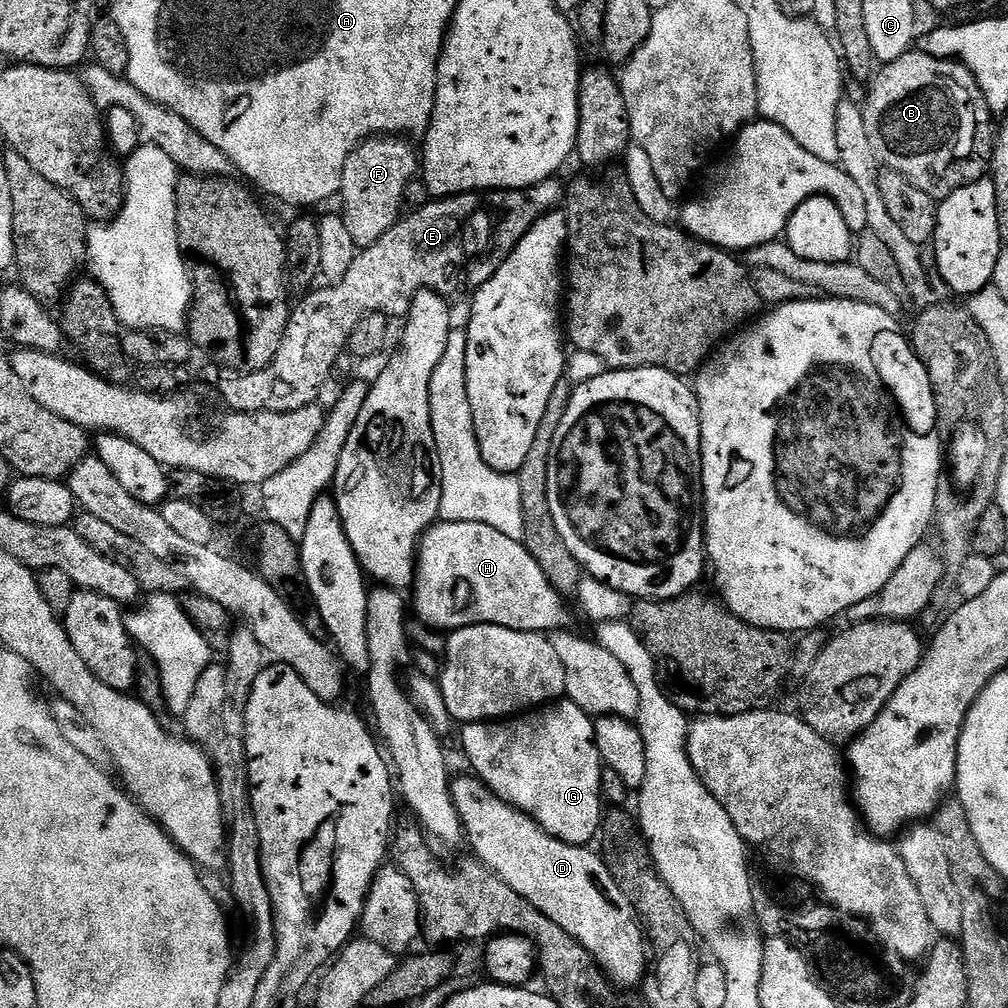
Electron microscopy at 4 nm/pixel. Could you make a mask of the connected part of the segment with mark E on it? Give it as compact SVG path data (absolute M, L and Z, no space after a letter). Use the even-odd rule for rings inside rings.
M464 192L460 196L433 199L433 204L424 204L409 216L407 213L378 242L357 251L350 270L341 280L317 292L309 291L309 296L291 309L282 346L271 366L257 372L232 374L229 380L221 382L223 403L233 412L254 413L293 412L317 403L321 399L320 387L327 382L336 359L345 355L350 334L354 334L354 326L362 317L383 312L389 318L404 318L410 302L414 302L414 294L423 288L449 294L462 284L469 256L460 235L480 208L478 197L476 192Z

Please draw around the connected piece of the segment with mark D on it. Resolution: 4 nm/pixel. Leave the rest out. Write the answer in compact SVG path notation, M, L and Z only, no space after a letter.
M475 775L460 776L451 781L452 802L460 815L460 823L464 825L466 844L472 847L471 855L485 864L495 876L502 878L506 886L510 886L526 902L533 904L550 922L558 922L570 938L574 938L596 959L596 965L604 971L611 983L621 990L639 989L644 982L644 974L650 959L646 947L644 931L640 929L628 902L627 896L616 883L611 867L593 849L578 844L563 844L556 836L551 836L537 820L532 820L524 812L519 812L512 804L499 800L492 791Z

